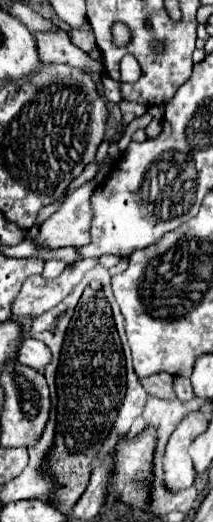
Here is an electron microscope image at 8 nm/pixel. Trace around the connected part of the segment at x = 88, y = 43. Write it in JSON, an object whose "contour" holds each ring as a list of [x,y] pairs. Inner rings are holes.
{"contour":[[[86,24],[86,26],[82,26],[80,30],[70,30],[70,36],[72,36],[72,42],[78,46],[78,48],[82,48],[84,52],[92,52],[92,50],[96,50],[96,40],[94,40],[94,36],[92,36],[92,28]]]}

